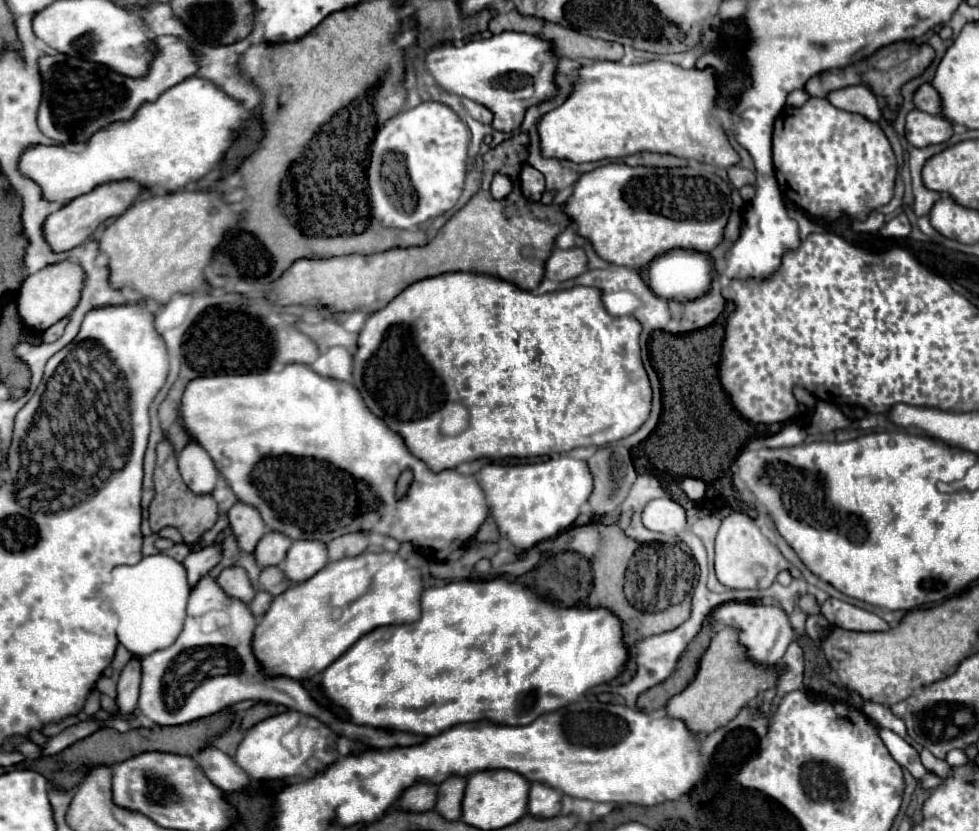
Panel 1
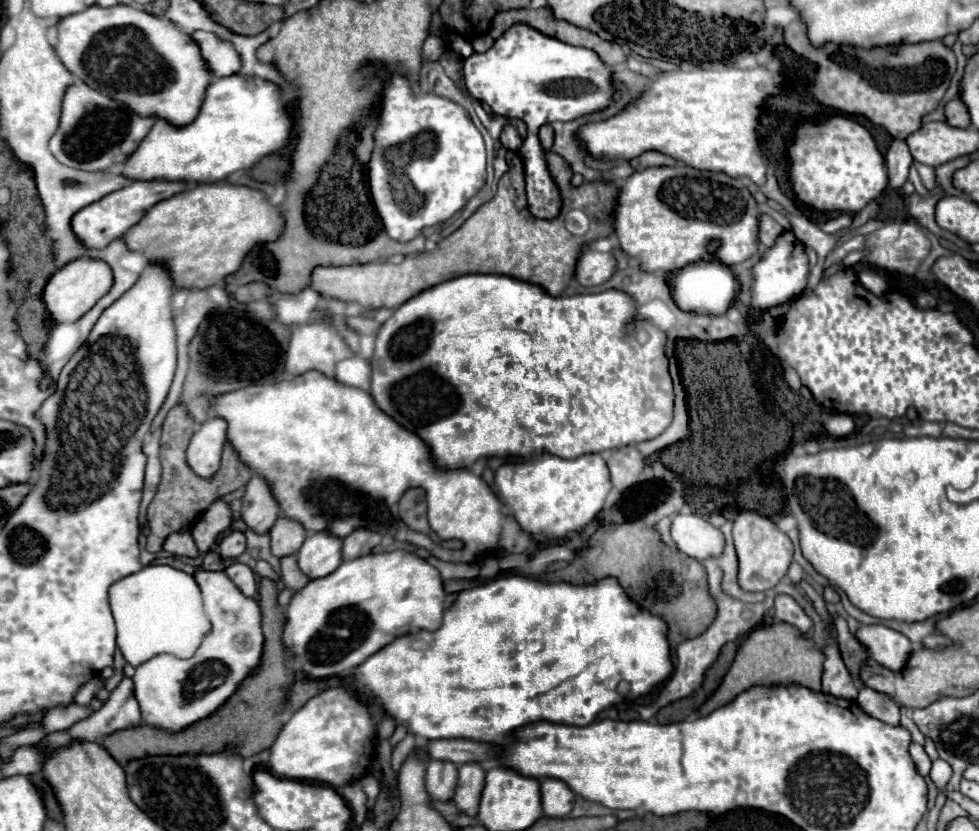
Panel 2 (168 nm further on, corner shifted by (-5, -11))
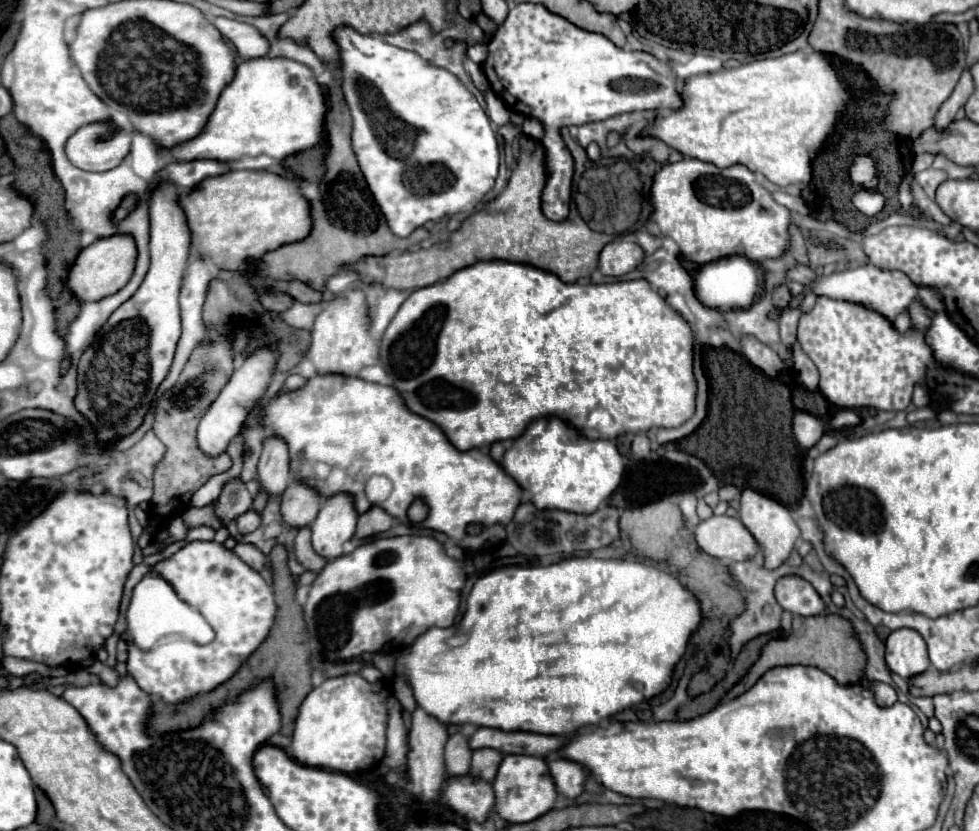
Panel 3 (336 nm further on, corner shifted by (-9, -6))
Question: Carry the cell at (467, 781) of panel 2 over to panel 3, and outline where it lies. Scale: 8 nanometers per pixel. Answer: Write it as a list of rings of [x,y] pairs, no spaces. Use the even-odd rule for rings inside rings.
[[[490,747],[476,749],[474,755],[472,755],[472,769],[470,769],[470,775],[472,775],[472,777],[486,779],[486,781],[494,781],[500,761],[502,761],[502,753],[500,753],[500,751],[490,749]]]

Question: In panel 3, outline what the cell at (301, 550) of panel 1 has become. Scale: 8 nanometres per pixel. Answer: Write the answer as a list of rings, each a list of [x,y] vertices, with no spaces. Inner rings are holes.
[[[332,495],[322,503],[312,529],[312,545],[316,553],[326,559],[336,559],[342,555],[342,543],[348,541],[356,531],[358,511],[354,507],[352,495]]]

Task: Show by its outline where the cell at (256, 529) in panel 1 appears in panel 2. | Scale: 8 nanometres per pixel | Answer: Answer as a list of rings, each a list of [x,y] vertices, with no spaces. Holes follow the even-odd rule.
[[[252,476],[246,486],[240,520],[256,534],[268,534],[274,526],[274,520],[278,520],[278,506],[268,484],[260,476]]]

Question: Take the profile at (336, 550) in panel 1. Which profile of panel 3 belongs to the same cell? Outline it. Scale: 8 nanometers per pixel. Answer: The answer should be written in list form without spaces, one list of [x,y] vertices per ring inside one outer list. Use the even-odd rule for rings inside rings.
[[[372,505],[370,511],[366,511],[366,513],[360,515],[356,537],[358,539],[366,539],[366,537],[372,537],[376,533],[384,533],[384,531],[390,529],[392,521],[394,521],[392,515],[388,515],[382,507]]]

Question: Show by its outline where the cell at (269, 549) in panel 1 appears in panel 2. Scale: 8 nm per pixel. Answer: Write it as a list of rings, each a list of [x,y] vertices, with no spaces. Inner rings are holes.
[[[278,518],[276,526],[270,530],[270,544],[272,544],[272,554],[276,558],[292,556],[300,550],[302,542],[306,540],[308,532],[294,520],[288,518]]]

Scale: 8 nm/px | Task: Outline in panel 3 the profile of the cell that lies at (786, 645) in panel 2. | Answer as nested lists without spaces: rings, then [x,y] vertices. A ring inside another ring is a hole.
[[[816,615],[816,617],[794,617],[792,635],[786,639],[770,641],[764,649],[760,659],[754,663],[754,667],[748,671],[748,675],[734,685],[724,701],[736,699],[744,691],[748,691],[768,669],[782,667],[782,665],[810,665],[826,671],[832,675],[838,683],[860,683],[864,677],[866,667],[866,653],[862,649],[862,643],[852,627],[852,623],[840,615]]]

